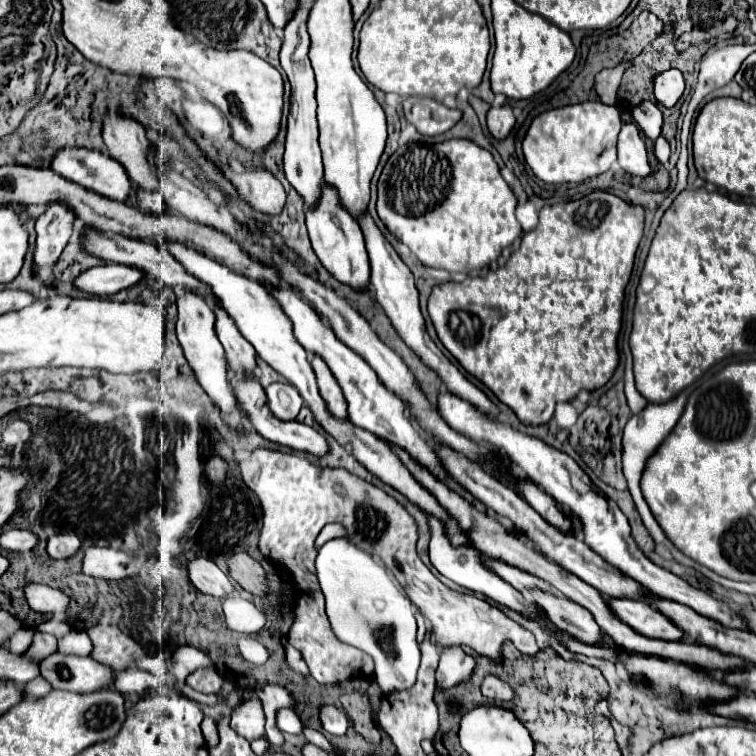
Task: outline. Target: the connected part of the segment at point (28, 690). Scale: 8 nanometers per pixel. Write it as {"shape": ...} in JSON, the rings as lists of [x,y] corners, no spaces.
{"shape":[[[37,676],[29,684],[25,684],[25,696],[27,698],[41,698],[41,696],[45,696],[49,692],[51,692],[51,686],[43,676]]]}

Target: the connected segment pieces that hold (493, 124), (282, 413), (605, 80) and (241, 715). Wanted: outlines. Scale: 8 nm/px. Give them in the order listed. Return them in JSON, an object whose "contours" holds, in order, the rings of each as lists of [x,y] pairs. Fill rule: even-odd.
{"contours":[[[[505,104],[501,108],[491,108],[487,114],[487,126],[489,126],[489,132],[493,138],[505,140],[515,126],[515,116],[513,116],[511,106]]],[[[271,384],[265,388],[267,398],[269,398],[269,408],[271,412],[279,418],[279,420],[295,420],[295,416],[299,414],[303,400],[301,394],[297,392],[297,388],[293,388],[291,384]]],[[[619,64],[615,68],[601,70],[595,78],[595,90],[603,104],[617,104],[617,88],[621,82],[621,76],[629,64]]],[[[251,694],[231,712],[231,726],[245,738],[259,738],[265,734],[265,714],[257,694]]]]}

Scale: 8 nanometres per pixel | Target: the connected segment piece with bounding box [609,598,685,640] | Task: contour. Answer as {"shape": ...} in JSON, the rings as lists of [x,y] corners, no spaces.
{"shape":[[[611,598],[609,606],[625,624],[629,624],[647,638],[683,640],[685,636],[681,628],[677,628],[671,620],[661,616],[661,612],[657,612],[657,608],[649,606],[647,602],[629,598]]]}

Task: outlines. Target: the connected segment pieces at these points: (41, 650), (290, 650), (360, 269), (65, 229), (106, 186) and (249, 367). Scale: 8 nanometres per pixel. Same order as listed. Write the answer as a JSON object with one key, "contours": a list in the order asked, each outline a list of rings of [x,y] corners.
{"contours":[[[[35,632],[33,636],[33,644],[29,646],[27,652],[31,652],[31,656],[46,658],[57,650],[57,638],[53,634]]],[[[287,644],[285,650],[287,650],[287,664],[289,664],[289,668],[295,670],[299,676],[307,678],[307,676],[309,676],[309,668],[307,668],[301,652],[297,652],[297,648],[293,648],[291,644]]],[[[323,182],[321,196],[313,208],[305,212],[307,218],[307,230],[313,244],[315,254],[319,256],[321,264],[339,280],[353,288],[367,288],[369,286],[369,258],[363,242],[363,232],[357,224],[357,220],[341,206],[341,200],[337,196],[335,188],[329,188],[329,184]]],[[[51,202],[45,212],[37,218],[37,248],[35,248],[35,266],[43,264],[55,264],[57,258],[61,256],[63,248],[67,246],[73,228],[75,228],[75,212],[61,204],[61,202]]],[[[71,146],[71,148],[61,148],[55,152],[55,156],[51,158],[51,164],[49,168],[53,172],[57,172],[59,176],[91,190],[91,192],[97,192],[109,200],[117,200],[117,202],[123,202],[123,200],[129,200],[135,190],[133,190],[133,184],[125,172],[125,168],[113,160],[111,156],[99,152],[99,150],[87,150],[87,148],[77,148],[77,146]]],[[[219,304],[215,306],[215,332],[225,348],[229,368],[235,372],[253,374],[253,370],[257,368],[255,348],[241,336],[241,332],[233,324],[233,318]]]]}

